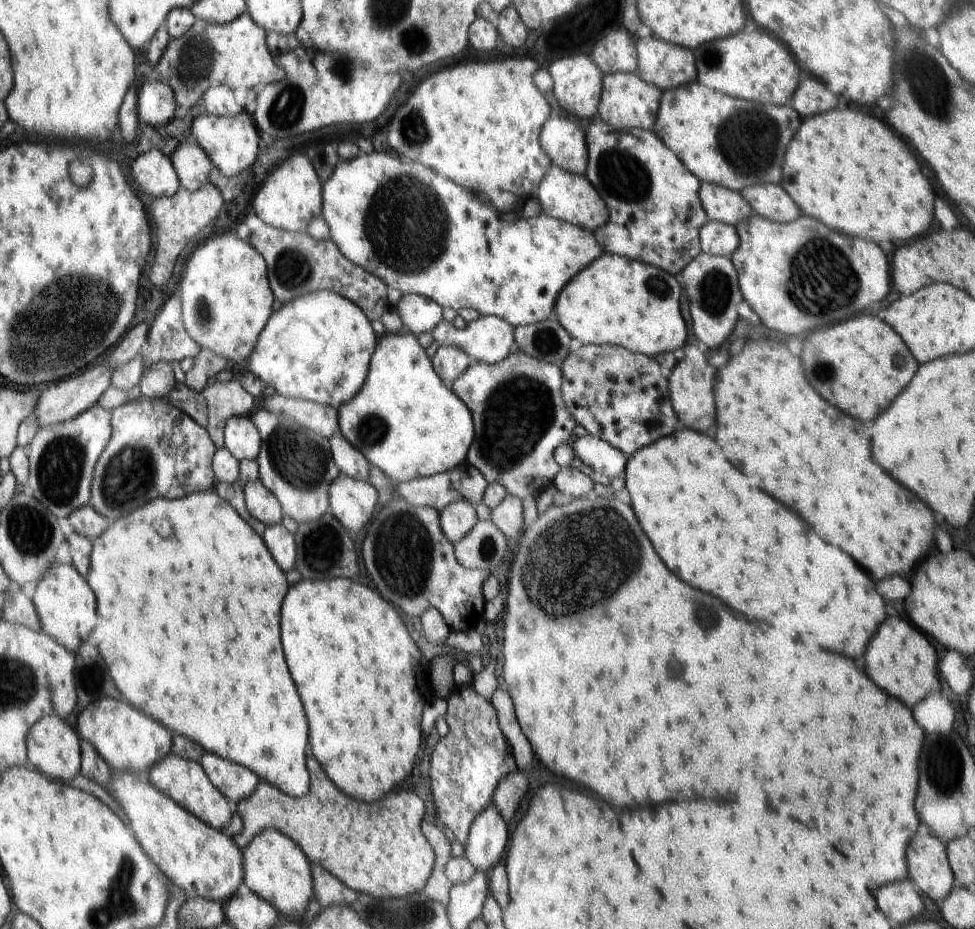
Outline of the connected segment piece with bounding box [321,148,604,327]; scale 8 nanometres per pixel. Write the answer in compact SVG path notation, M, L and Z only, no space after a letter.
M377 148L370 154L360 153L352 160L339 159L332 176L322 184L322 216L330 229L330 238L342 252L354 264L360 268L366 269L374 276L377 276L387 288L396 288L401 294L416 293L417 295L427 296L428 299L434 300L441 307L452 308L452 310L460 310L460 308L474 308L482 315L496 315L503 318L513 327L520 325L529 325L540 323L541 320L547 319L550 313L554 312L555 302L560 291L576 276L582 269L593 263L603 252L603 248L598 244L597 238L592 231L580 228L579 226L562 222L557 218L548 216L541 212L537 217L529 219L515 219L510 216L500 216L486 198L478 201L478 195L468 192L466 188L456 186L450 178L424 168L423 164L414 162L409 158L400 158L389 150Z

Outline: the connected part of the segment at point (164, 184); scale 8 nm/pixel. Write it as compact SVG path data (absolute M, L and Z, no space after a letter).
M154 147L132 162L130 177L144 194L152 196L149 200L174 196L180 188L172 161Z

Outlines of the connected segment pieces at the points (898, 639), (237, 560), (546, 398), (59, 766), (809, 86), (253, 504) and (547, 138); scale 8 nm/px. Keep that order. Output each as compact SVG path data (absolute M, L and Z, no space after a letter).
M888 616L872 636L868 650L864 654L864 662L870 680L888 694L892 694L894 698L902 700L908 708L914 708L920 700L940 691L941 678L936 652L910 620Z
M215 490L195 492L179 498L156 498L154 504L146 504L146 508L137 508L129 515L110 522L112 526L96 539L92 545L92 570L85 577L90 588L97 597L98 625L92 632L90 641L96 642L95 647L108 664L108 672L112 682L122 692L134 708L154 716L154 720L164 724L173 733L181 734L187 739L199 744L206 753L212 753L220 758L241 764L251 770L260 779L268 781L291 797L306 796L311 778L306 769L306 749L309 743L308 720L298 690L290 678L282 644L280 644L280 608L282 600L289 589L286 574L272 560L264 539L248 525L235 511L235 508L222 500Z
M514 346L510 354L498 364L471 361L468 368L452 383L454 394L471 412L475 430L466 462L474 465L488 483L502 484L508 495L520 500L528 496L536 498L552 485L554 477L561 469L553 457L554 450L566 442L576 428L574 417L562 398L562 381L561 367L532 358Z
M45 716L38 719L30 727L29 734L25 742L28 748L28 755L32 766L53 781L59 780L62 783L72 784L72 780L80 772L80 747L76 732L62 722L59 716Z
M806 76L806 80L800 82L800 86L790 102L794 110L804 118L814 116L818 112L826 112L830 108L836 108L836 104L838 104L836 96L826 86L822 86L820 82L812 80L812 78L812 76L810 78Z
M259 480L242 484L248 512L266 526L280 525L283 519L278 500Z
M550 115L541 128L539 141L551 160L551 166L585 176L589 156L585 132L576 122Z

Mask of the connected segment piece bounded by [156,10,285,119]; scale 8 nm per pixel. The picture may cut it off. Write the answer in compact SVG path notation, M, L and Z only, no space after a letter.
M244 11L228 24L212 24L195 19L194 24L182 36L171 40L158 61L159 80L170 86L177 104L173 118L180 119L193 107L205 90L211 86L236 88L260 88L270 83L280 83L285 74L267 49L266 32Z

